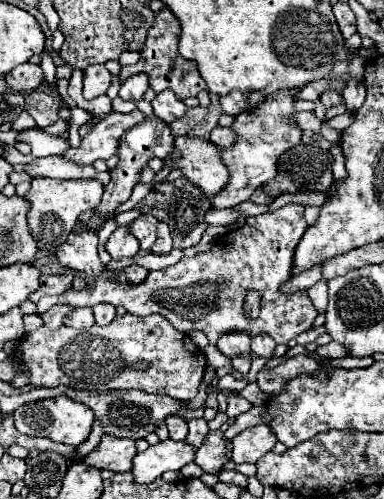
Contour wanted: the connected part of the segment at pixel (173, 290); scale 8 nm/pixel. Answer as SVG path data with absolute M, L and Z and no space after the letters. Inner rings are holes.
M286 205L274 213L262 213L246 219L240 229L228 231L220 237L210 251L196 253L194 257L182 257L176 265L162 271L150 271L146 281L140 285L96 279L82 291L70 289L58 297L42 297L36 309L38 313L44 313L56 303L66 303L72 307L110 303L114 307L122 305L132 315L160 313L182 333L190 333L194 329L202 331L212 345L230 331L246 331L250 337L266 333L276 343L288 343L302 331L308 331L318 315L306 291L282 291L282 285L292 279L294 251L306 233L306 227L304 207ZM250 289L262 293L262 309L256 321L246 319L242 309L242 301Z

